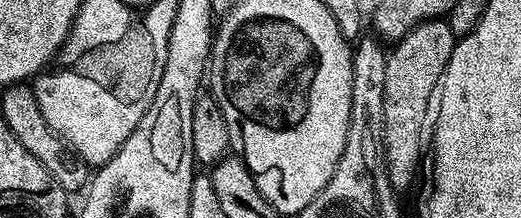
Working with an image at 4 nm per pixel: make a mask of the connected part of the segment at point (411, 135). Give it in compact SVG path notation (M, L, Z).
M442 18L419 23L398 42L395 52L387 55L385 69L385 125L383 145L387 176L396 192L403 190L415 179L419 171L419 158L423 155L423 130L427 127L427 114L432 114L437 88L451 60L457 36Z

